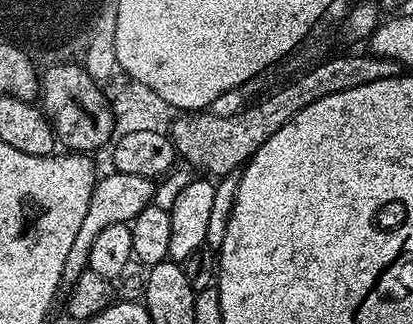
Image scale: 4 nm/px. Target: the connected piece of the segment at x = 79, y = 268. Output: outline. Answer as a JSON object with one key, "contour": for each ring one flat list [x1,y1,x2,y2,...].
{"contour":[[109,172,97,179,92,194,92,204,88,204,88,213,80,224,80,232,76,232,76,240,72,240,72,248,68,251,68,257,64,259,64,272,62,273,63,283,73,284,90,265,90,249,96,241,96,236,104,232,112,224,127,224,133,222,137,214,144,206,151,205,154,200,156,182,153,178,144,176,128,176,117,172]]}

